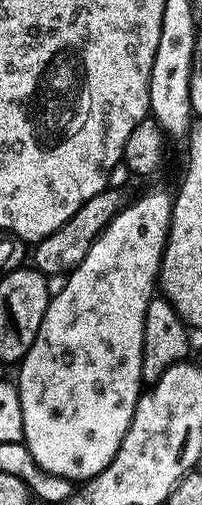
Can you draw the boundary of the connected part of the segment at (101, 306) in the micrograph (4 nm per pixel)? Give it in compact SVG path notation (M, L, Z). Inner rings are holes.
M152 190L141 198L136 198L132 203L121 205L120 211L113 216L110 224L97 238L92 241L84 259L72 270L71 274L63 279L64 287L53 293L48 299L46 316L42 316L42 324L38 328L38 336L34 336L34 344L26 352L26 356L18 363L20 369L20 386L18 382L18 393L22 404L22 424L24 433L22 441L24 446L34 456L34 460L45 470L54 476L62 476L70 479L73 484L83 483L89 478L98 476L114 460L126 432L130 428L130 420L134 416L134 408L138 404L142 393L142 336L146 324L146 308L150 300L157 293L158 279L160 276L160 265L164 249L168 243L168 229L172 223L172 204L174 198L171 193L164 190Z

